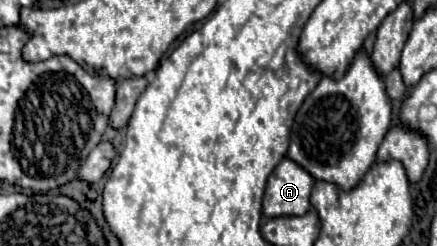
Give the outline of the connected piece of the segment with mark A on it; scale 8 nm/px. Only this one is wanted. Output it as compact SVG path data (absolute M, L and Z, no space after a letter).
M282 158L268 178L264 194L264 216L302 216L310 210L310 192L314 178L298 162Z

